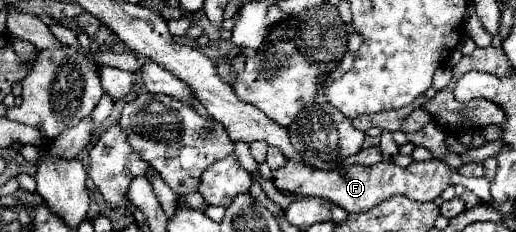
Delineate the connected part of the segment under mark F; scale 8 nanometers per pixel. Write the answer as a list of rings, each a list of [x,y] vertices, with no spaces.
[[[439,160],[413,162],[409,168],[401,168],[393,162],[379,162],[371,168],[347,166],[347,168],[335,168],[335,170],[317,170],[317,168],[311,168],[305,164],[297,164],[297,162],[285,162],[283,168],[271,172],[271,182],[275,184],[275,188],[285,190],[285,192],[293,192],[299,196],[327,198],[351,214],[351,212],[371,210],[373,206],[377,206],[379,202],[383,202],[395,194],[403,194],[403,196],[407,196],[411,200],[419,200],[419,202],[435,200],[449,186],[451,172],[455,172],[455,170],[445,166]]]

